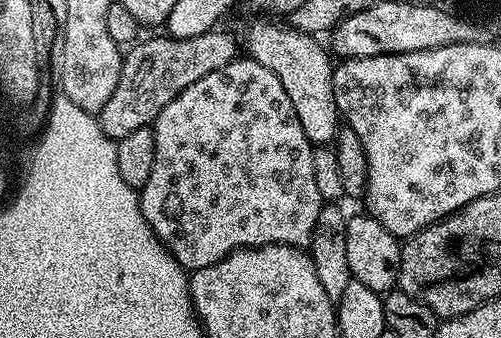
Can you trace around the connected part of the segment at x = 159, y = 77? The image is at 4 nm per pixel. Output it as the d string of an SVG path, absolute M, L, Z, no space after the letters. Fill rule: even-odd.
M211 30L185 40L165 38L131 45L120 65L118 86L114 86L110 102L106 102L106 106L102 106L98 113L100 125L108 139L115 142L138 128L149 127L159 112L174 97L182 94L182 90L186 90L186 86L194 86L198 78L206 78L206 74L222 70L222 66L237 59L238 40L228 32L218 31Z

